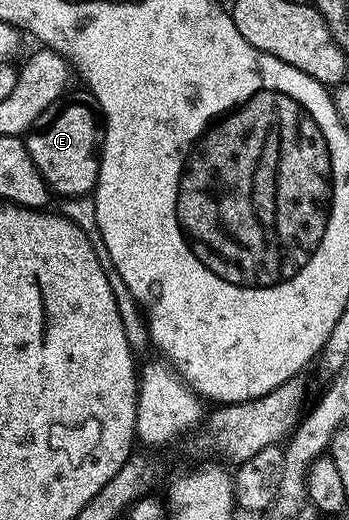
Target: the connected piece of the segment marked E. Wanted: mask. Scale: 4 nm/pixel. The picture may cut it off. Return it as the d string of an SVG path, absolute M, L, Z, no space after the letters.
M85 96L69 97L52 102L24 137L32 163L51 190L63 198L93 194L100 156L100 113L95 102Z

